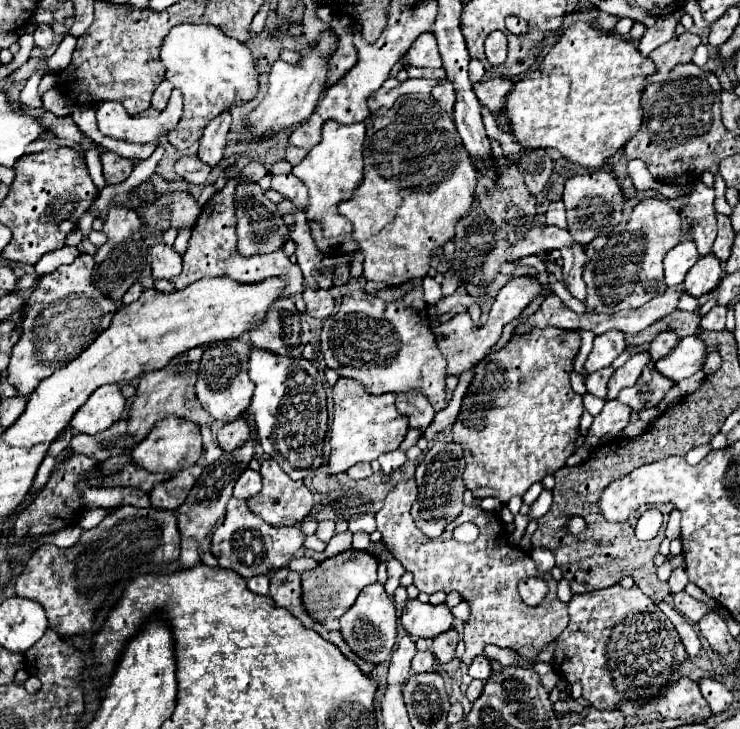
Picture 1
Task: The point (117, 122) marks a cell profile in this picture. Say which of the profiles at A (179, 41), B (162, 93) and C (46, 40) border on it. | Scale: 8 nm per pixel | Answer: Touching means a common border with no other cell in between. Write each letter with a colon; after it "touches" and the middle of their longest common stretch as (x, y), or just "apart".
A: touches (182, 110)
B: touches (167, 101)
C: apart

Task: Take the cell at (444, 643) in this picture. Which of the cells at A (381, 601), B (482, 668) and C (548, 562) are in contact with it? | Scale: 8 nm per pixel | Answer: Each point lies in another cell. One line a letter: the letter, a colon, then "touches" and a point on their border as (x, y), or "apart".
A: apart
B: apart
C: apart

